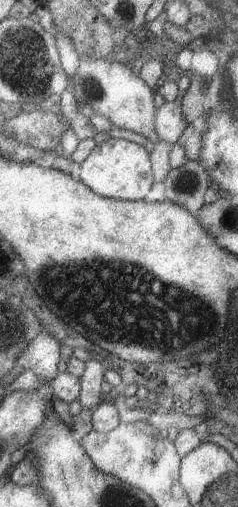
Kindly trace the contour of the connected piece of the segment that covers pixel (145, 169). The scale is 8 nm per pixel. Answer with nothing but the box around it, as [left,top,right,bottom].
[79,138,154,200]

